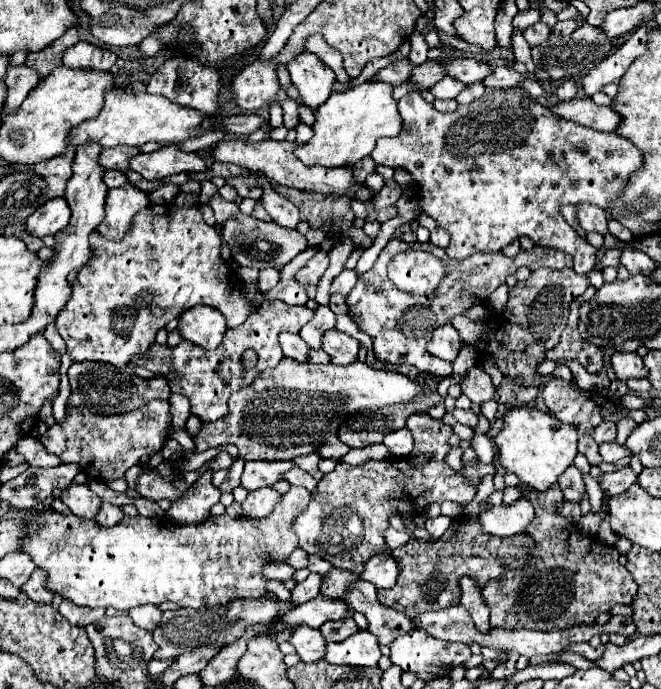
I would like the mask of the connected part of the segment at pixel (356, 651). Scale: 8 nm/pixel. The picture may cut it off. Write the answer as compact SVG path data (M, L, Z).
M365 630L365 632L357 632L353 636L349 636L343 642L327 644L325 662L373 668L373 666L377 666L381 656L383 654L381 654L377 636L373 636L369 630Z

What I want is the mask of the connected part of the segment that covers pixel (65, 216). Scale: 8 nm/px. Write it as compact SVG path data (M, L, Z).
M53 198L27 218L27 232L43 238L47 234L57 234L65 224L69 224L69 204L65 198Z

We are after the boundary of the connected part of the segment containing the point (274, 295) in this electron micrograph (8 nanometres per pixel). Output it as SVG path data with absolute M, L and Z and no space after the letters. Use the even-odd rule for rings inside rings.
M309 246L307 250L303 250L297 258L293 258L283 270L281 270L281 282L277 284L277 288L269 290L265 294L265 300L283 300L287 304L303 304L305 298L305 290L293 280L293 274L297 274L309 260L313 254L317 254L319 246Z

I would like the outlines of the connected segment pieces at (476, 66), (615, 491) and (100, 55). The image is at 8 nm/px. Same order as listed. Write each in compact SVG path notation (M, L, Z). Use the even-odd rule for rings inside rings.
M457 58L447 64L447 74L461 80L463 84L477 84L483 82L485 76L491 76L493 68L485 60Z
M625 466L621 470L615 470L611 474L603 474L601 480L601 490L605 490L609 496L619 496L621 492L625 492L631 484L637 482L637 474L633 472L631 466Z
M77 42L63 56L63 64L69 68L97 68L105 72L111 70L115 60L117 60L115 52L93 46L89 42Z

